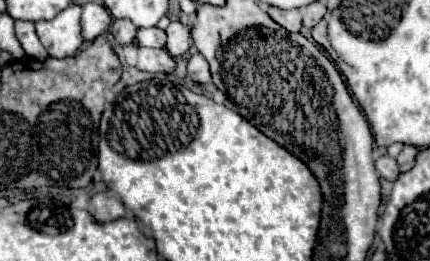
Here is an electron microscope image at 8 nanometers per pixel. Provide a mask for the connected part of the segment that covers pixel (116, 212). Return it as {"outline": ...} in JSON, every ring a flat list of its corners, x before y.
{"outline":[[95,194,89,202,89,212,93,214,95,220,99,222,111,222,117,218,123,218,127,214,125,206,121,204,119,198,109,198,105,194]]}

